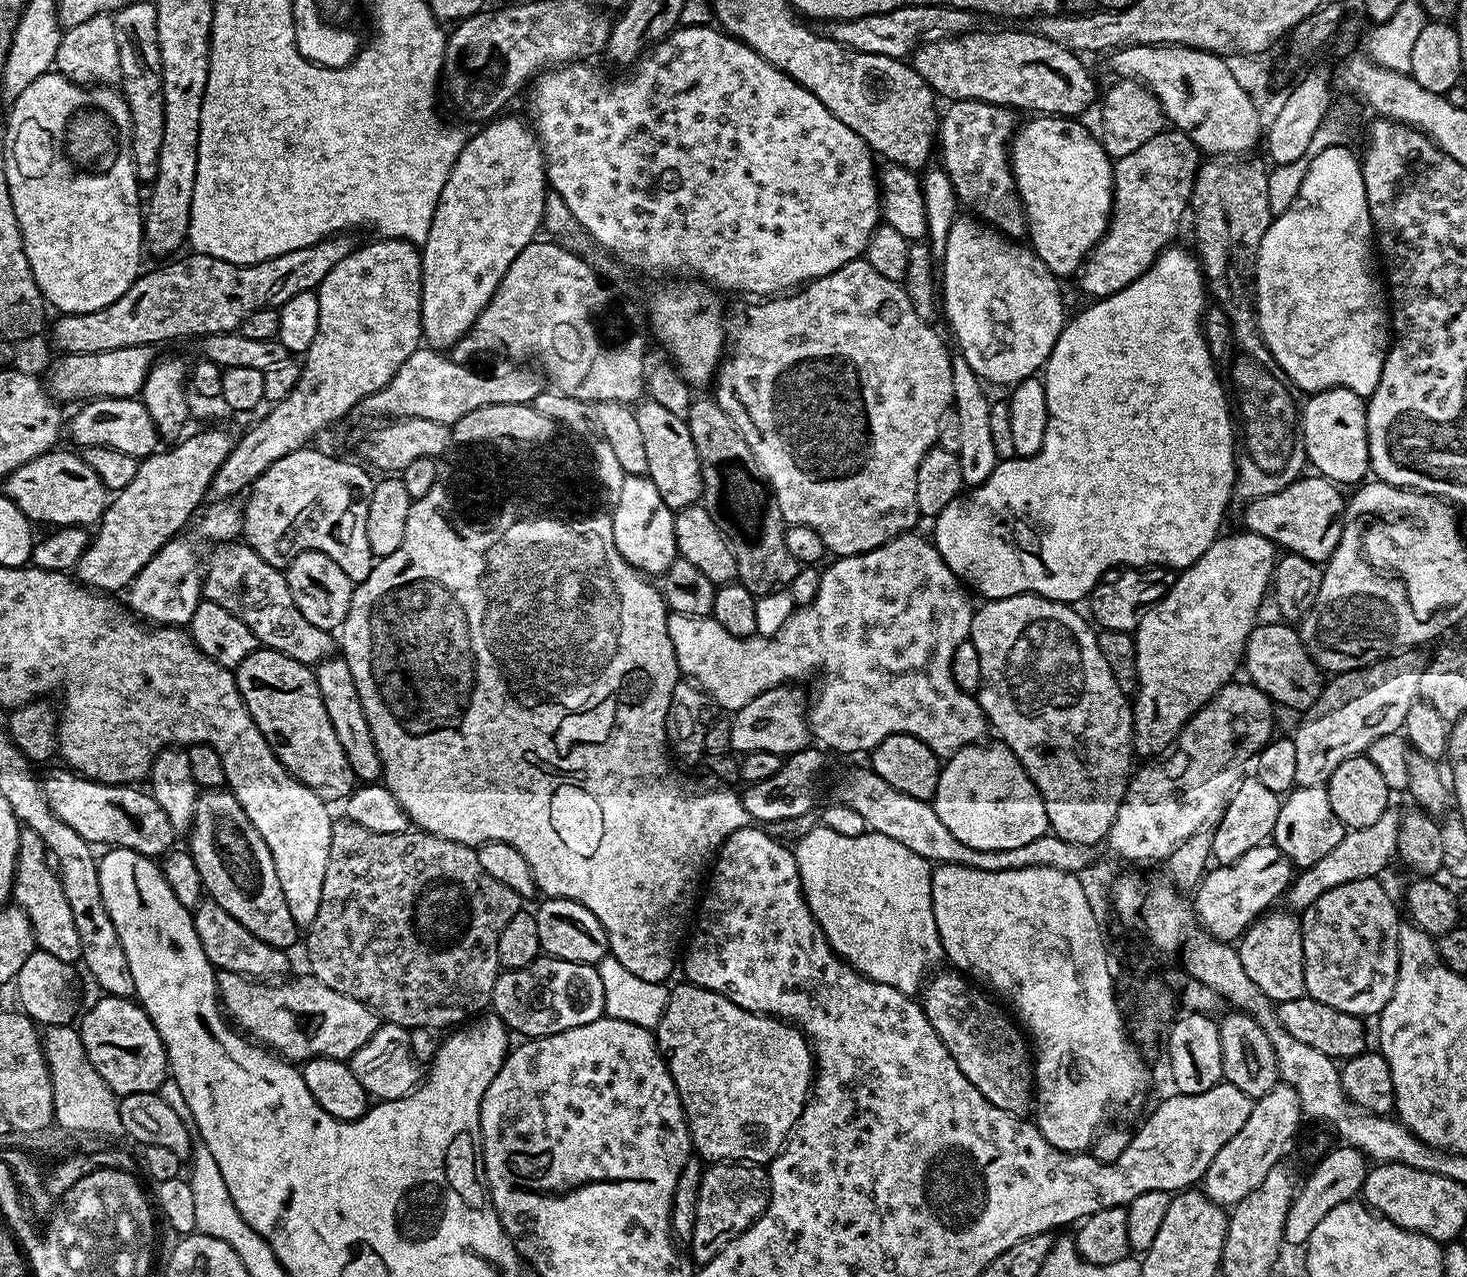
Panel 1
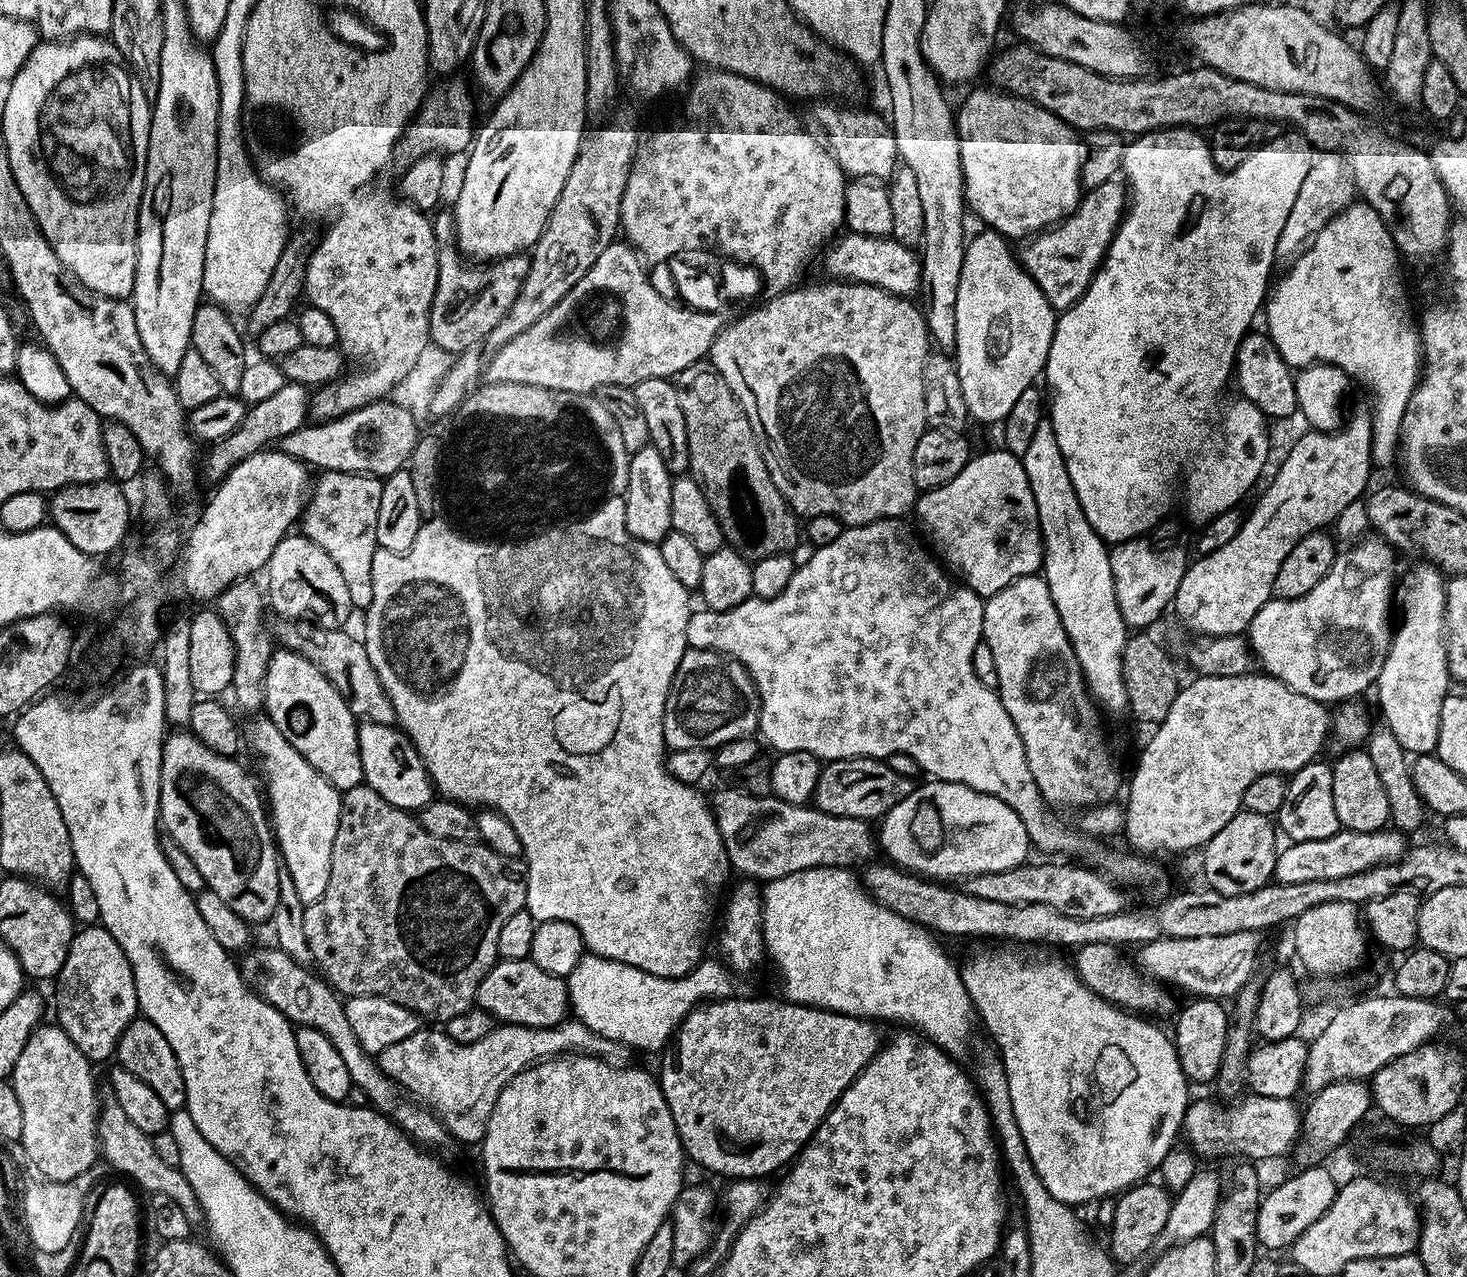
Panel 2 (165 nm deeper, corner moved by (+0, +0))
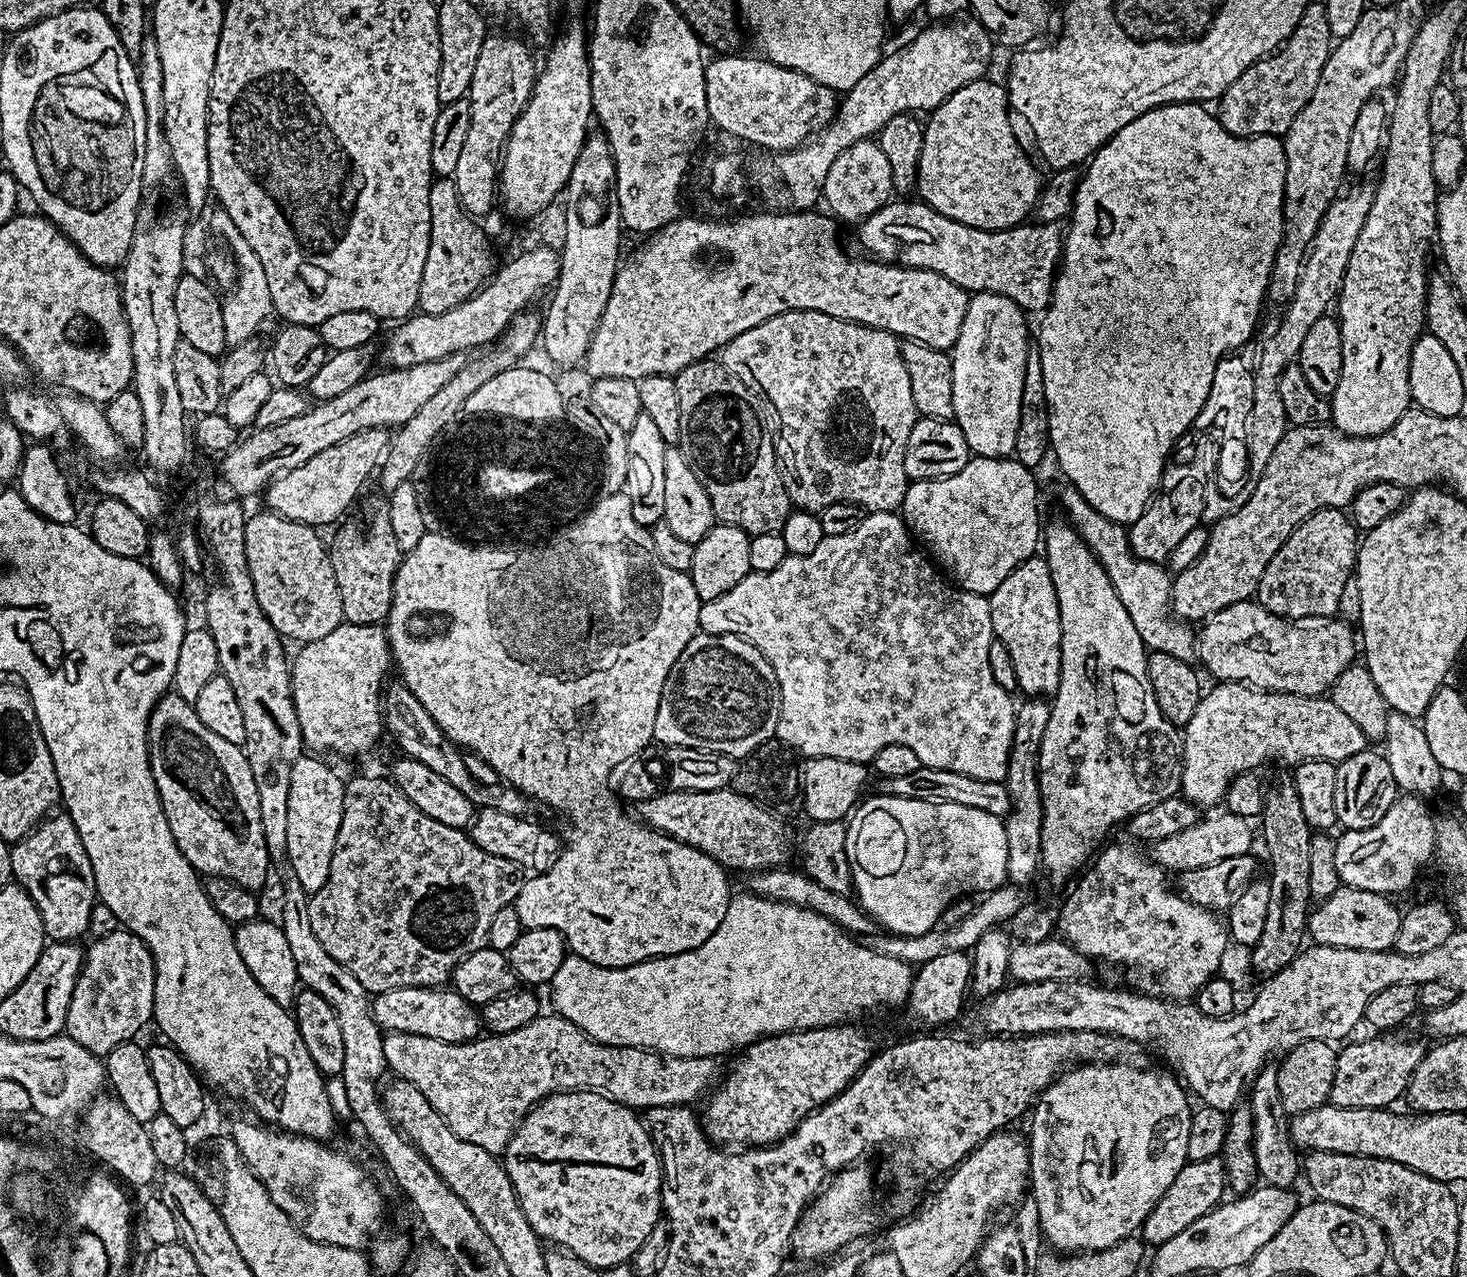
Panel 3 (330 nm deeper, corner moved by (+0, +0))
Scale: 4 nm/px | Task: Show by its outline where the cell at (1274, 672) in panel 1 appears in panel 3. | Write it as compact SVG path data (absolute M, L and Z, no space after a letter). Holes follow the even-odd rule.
M1064 486L1060 492L1060 504L1064 507L1063 515L1067 523L1086 542L1086 546L1106 570L1118 598L1122 598L1122 606L1126 606L1126 614L1130 614L1130 622L1134 622L1134 630L1138 630L1142 638L1145 649L1174 654L1174 658L1189 662L1195 661L1198 656L1198 636L1193 625L1177 618L1170 607L1173 577L1167 567L1138 559L1128 545L1128 528L1098 514L1098 510L1094 510L1094 506L1090 506L1090 502L1082 498L1077 488Z

